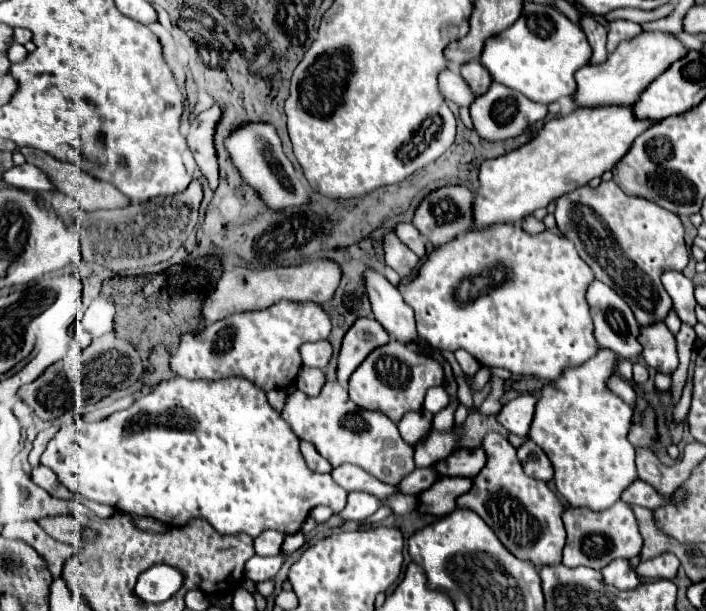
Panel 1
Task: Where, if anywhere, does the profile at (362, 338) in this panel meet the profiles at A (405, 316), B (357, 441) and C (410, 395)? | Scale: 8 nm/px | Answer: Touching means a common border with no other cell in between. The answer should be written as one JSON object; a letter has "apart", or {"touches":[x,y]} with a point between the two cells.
{"A":{"touches":[382,326]},"B":{"touches":[341,384]},"C":{"touches":[365,358]}}

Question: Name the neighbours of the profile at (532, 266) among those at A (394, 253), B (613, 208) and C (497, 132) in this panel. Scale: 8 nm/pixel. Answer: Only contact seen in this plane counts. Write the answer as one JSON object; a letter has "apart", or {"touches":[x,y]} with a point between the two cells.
{"A":{"touches":[413,272]},"B":{"touches":[577,251]},"C":"apart"}

